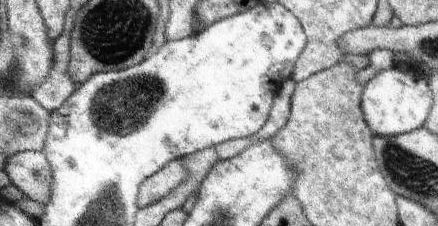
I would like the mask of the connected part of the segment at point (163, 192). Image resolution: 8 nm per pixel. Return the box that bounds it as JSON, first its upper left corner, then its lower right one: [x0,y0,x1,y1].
[137,159,187,209]

